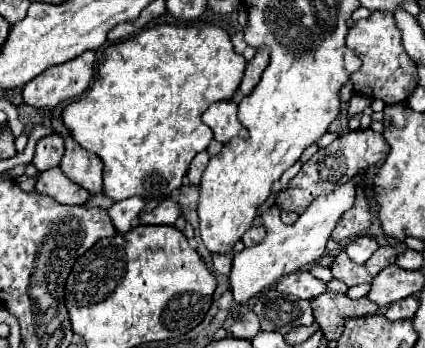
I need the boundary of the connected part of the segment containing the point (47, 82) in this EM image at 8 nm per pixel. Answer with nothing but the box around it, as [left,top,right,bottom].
[24,51,94,109]

